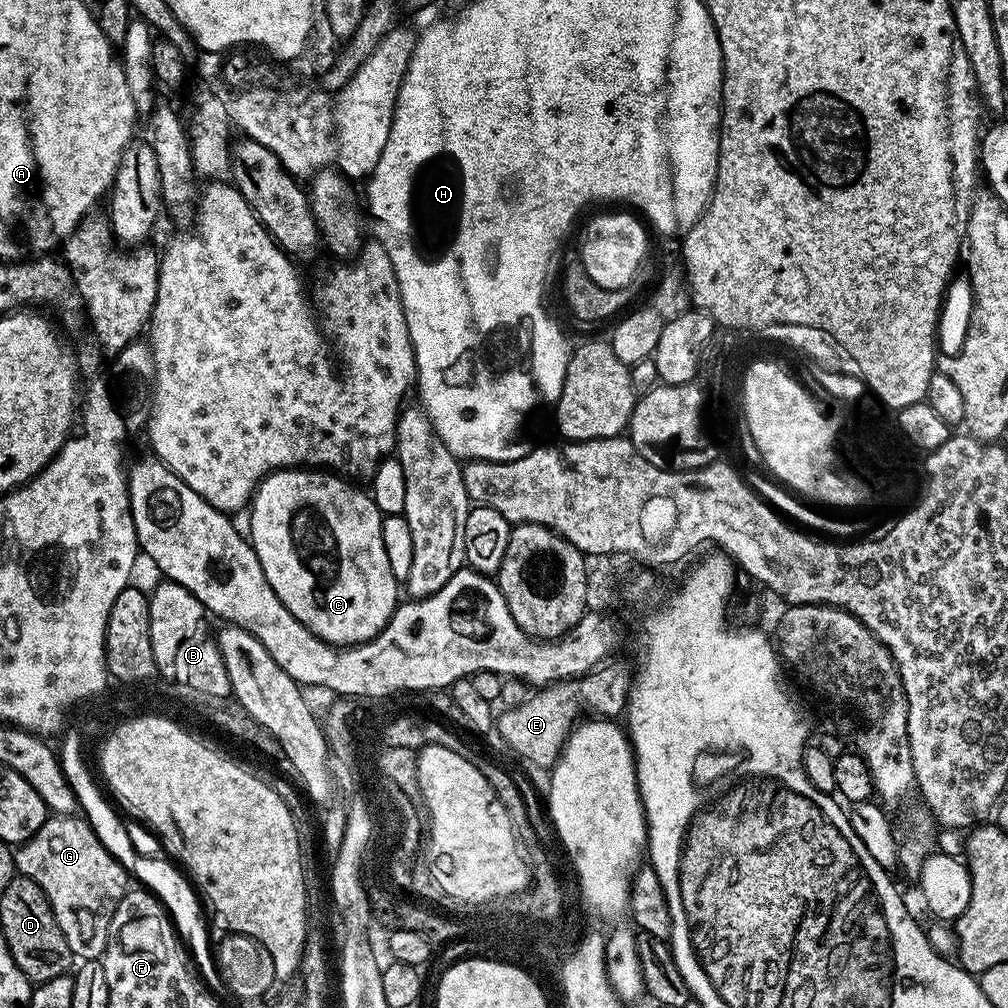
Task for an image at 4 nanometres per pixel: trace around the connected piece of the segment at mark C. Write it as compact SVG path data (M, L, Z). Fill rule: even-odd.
M297 466L294 468L281 468L264 477L260 485L256 487L256 493L252 495L250 501L252 517L248 520L246 532L250 537L252 549L258 554L258 562L262 562L266 582L270 582L274 594L278 594L282 606L286 606L286 610L290 610L290 614L294 614L294 618L298 618L298 622L302 622L302 626L309 628L325 644L351 646L365 644L367 640L373 640L387 626L388 620L392 617L392 612L396 609L398 603L398 597L396 597L398 581L390 570L390 562L386 558L386 546L382 546L384 516L378 510L376 503L373 502L371 495L365 489L363 492L360 488L363 487L357 486L351 479L331 470L317 470L307 466Z

